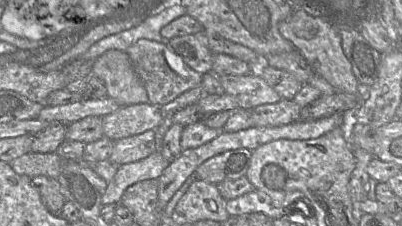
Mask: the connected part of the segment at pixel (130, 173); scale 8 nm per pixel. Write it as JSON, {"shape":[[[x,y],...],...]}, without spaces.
{"shape":[[[154,152],[140,161],[118,166],[114,178],[107,183],[102,204],[119,204],[128,187],[148,179],[158,180],[169,164],[161,152]]]}

